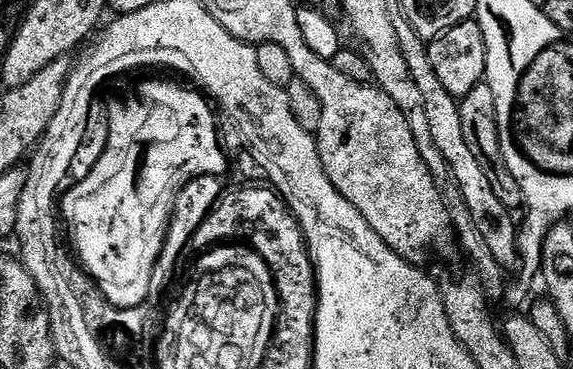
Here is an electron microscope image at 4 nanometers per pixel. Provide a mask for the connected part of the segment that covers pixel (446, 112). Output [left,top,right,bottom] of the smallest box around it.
[394,22,520,271]

